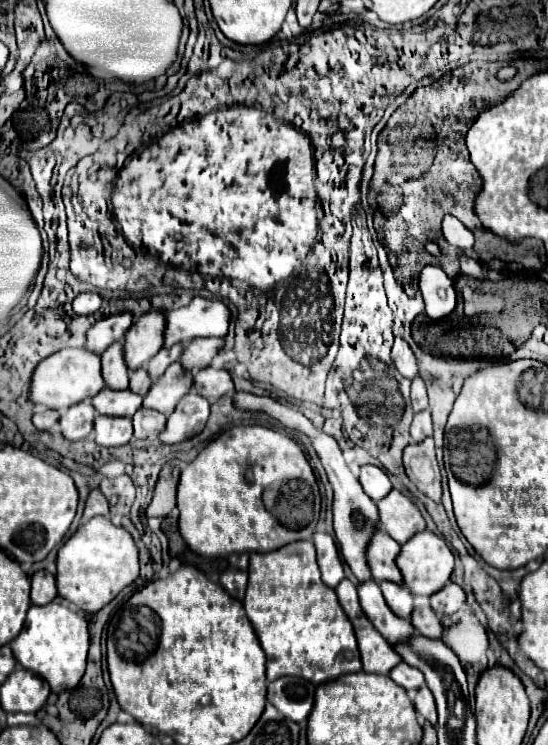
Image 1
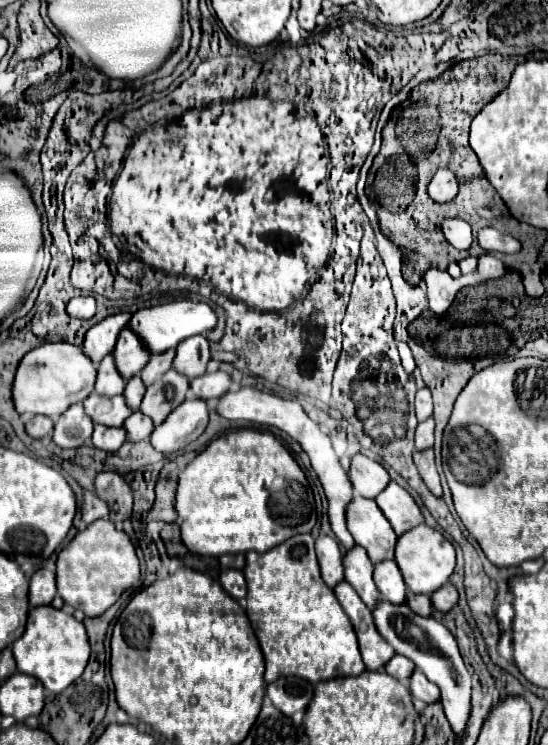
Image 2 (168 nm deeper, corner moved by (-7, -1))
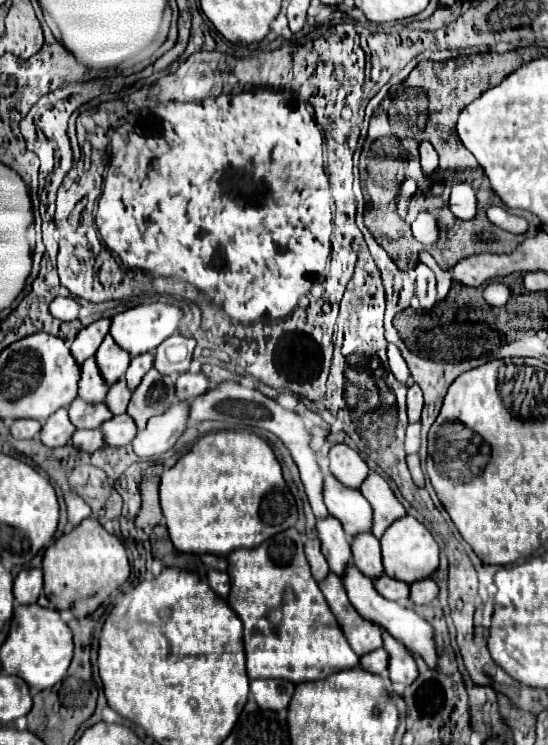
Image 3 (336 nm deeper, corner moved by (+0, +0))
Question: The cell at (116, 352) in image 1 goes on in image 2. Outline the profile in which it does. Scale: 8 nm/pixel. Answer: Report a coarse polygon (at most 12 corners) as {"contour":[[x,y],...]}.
{"contour":[[112,356],[98,366],[94,392],[118,396],[126,380],[116,372]]}

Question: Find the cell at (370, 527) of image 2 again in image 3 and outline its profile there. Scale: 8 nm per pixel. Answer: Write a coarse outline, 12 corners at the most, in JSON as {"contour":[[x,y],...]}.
{"contour":[[327,473],[323,497],[347,537],[373,531],[373,511],[359,489]]}

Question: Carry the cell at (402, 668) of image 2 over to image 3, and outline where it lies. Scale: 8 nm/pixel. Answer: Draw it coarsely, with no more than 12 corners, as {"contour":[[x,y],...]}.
{"contour":[[385,649],[361,657],[359,667],[369,673],[385,673],[389,655]]}

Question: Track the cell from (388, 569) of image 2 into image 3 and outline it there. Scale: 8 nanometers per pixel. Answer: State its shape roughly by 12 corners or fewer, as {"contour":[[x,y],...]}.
{"contour":[[371,533],[353,537],[353,565],[377,579],[383,575],[379,539]]}

